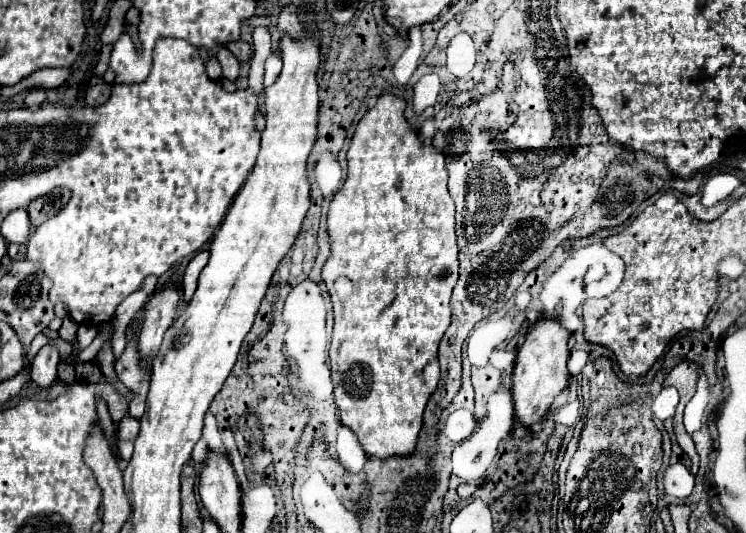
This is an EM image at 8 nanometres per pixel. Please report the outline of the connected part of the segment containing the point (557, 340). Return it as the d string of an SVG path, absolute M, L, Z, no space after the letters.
M541 319L529 327L525 341L517 347L511 393L513 393L513 403L515 403L515 417L519 419L523 427L543 421L555 397L563 391L569 379L569 371L567 371L569 337L571 333L561 325L559 319Z

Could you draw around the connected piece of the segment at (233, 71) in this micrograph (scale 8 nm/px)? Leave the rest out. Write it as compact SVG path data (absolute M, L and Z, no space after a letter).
M221 47L217 51L216 58L223 67L223 77L229 81L235 81L239 75L239 61L235 59L235 55L227 47Z

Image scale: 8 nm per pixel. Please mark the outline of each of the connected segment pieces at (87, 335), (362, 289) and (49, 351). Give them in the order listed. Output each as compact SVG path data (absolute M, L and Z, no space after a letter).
M79 325L79 347L87 347L95 339L97 329L93 325Z
M383 91L375 103L375 107L367 109L367 113L363 115L363 119L359 121L357 129L355 129L355 135L351 139L351 145L349 145L349 151L347 151L347 161L349 161L349 173L347 173L347 181L345 185L341 187L341 191L331 199L331 205L329 205L329 215L327 215L327 235L329 235L329 243L331 243L331 255L323 267L323 281L325 285L329 287L329 293L331 293L331 301L333 301L333 315L335 315L335 327L333 327L333 341L331 341L331 351L329 351L329 361L331 361L331 375L333 375L333 385L335 385L335 403L337 403L337 409L341 413L341 421L343 425L347 425L359 439L361 447L365 449L367 455L375 455L379 459L385 459L385 457L391 457L391 455L411 455L411 449L415 449L415 443L417 443L417 435L421 431L421 425L423 425L423 411L425 411L425 405L427 405L427 399L429 395L435 391L437 387L437 381L439 381L439 363L437 363L437 347L439 347L439 341L443 337L443 333L447 331L449 323L451 323L451 309L449 309L449 299L451 299L451 291L455 287L455 281L459 277L459 263L457 263L457 235L455 235L455 205L451 201L451 195L447 191L447 165L445 165L445 157L441 151L437 151L437 147L433 145L425 145L419 137L419 131L413 129L413 125L405 119L403 111L405 111L405 105L407 101L393 95L391 91Z
M53 345L41 347L39 353L33 357L33 367L31 367L31 379L33 383L41 387L49 387L57 379L57 365L61 357L59 351Z

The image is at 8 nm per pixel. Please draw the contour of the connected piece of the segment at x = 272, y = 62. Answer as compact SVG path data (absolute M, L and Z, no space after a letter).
M271 53L267 57L267 63L265 63L264 87L271 86L275 82L279 71L281 71L281 57L277 57L275 53Z

